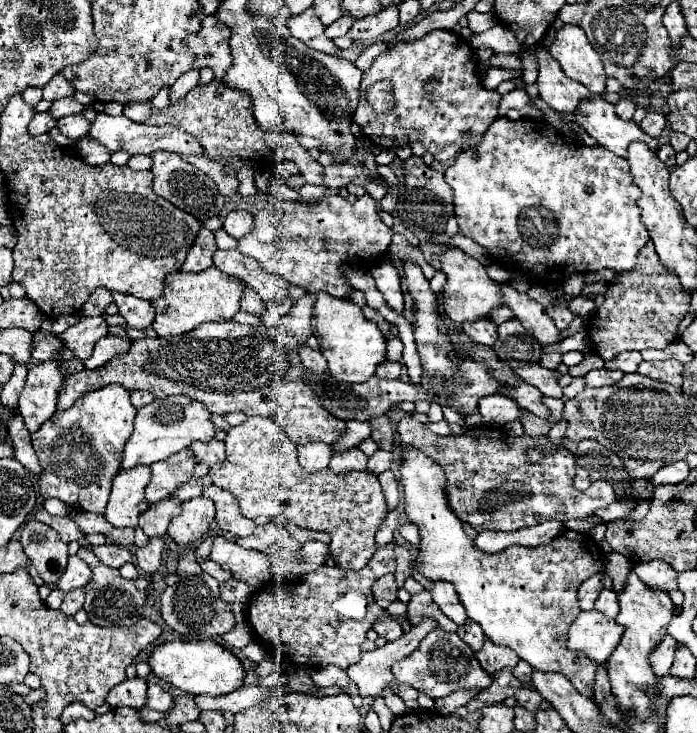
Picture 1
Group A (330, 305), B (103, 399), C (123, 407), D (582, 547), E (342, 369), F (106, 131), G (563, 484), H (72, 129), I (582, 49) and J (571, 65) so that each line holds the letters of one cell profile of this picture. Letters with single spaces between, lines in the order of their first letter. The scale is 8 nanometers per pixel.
A E
B C
D
F
G
H
I J

